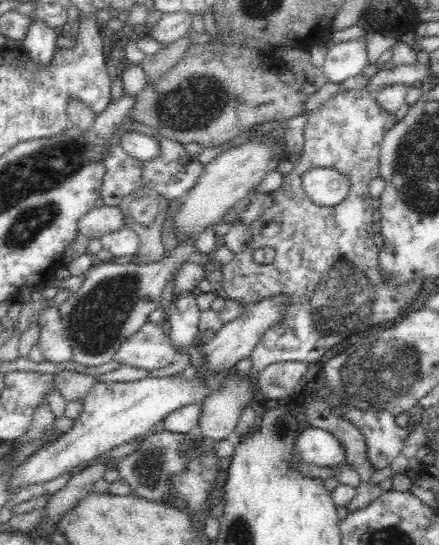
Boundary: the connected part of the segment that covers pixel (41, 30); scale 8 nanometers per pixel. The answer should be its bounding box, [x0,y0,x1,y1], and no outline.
[20,18,56,65]

